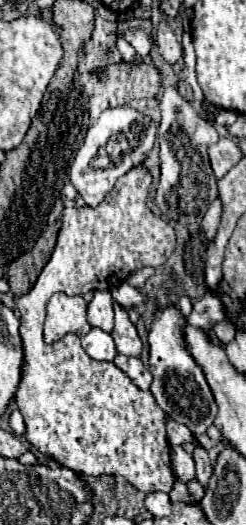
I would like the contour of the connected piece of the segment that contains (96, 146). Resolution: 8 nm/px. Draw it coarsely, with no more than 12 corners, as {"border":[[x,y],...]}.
{"border":[[105,109],[69,169],[91,207],[147,159],[155,125]]}

